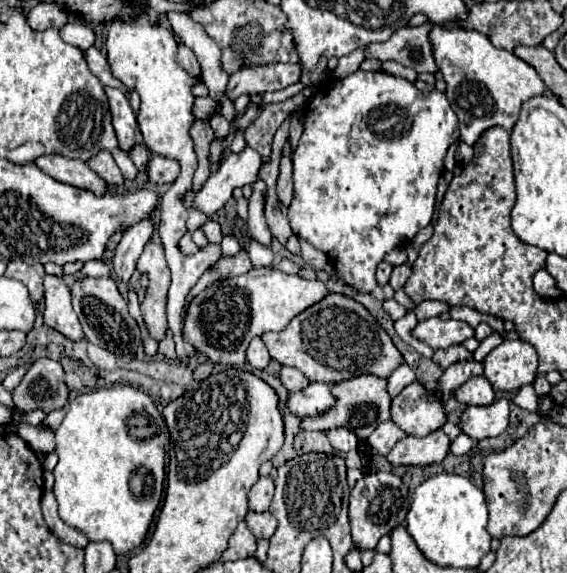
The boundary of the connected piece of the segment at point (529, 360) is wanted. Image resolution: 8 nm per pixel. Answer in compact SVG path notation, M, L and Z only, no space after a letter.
M503 340L485 356L483 368L485 378L495 390L519 390L537 376L537 352L527 342Z

